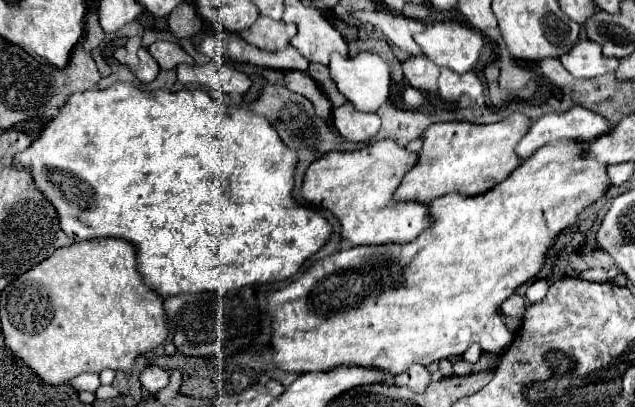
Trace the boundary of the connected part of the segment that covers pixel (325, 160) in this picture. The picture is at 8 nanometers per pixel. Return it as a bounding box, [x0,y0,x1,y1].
[301,138,433,246]

